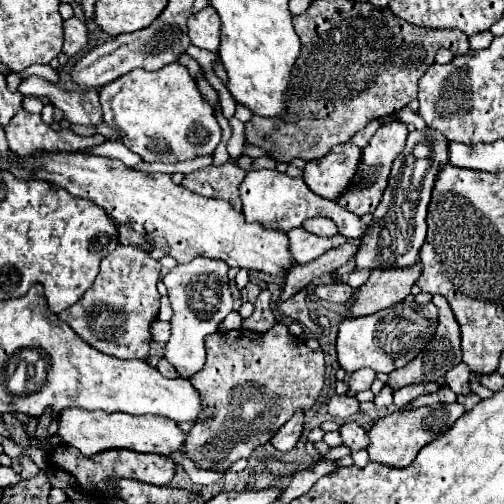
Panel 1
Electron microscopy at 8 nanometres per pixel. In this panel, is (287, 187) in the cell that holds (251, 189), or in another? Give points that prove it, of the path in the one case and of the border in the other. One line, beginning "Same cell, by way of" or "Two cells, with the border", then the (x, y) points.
Same cell, by way of (258, 201)

